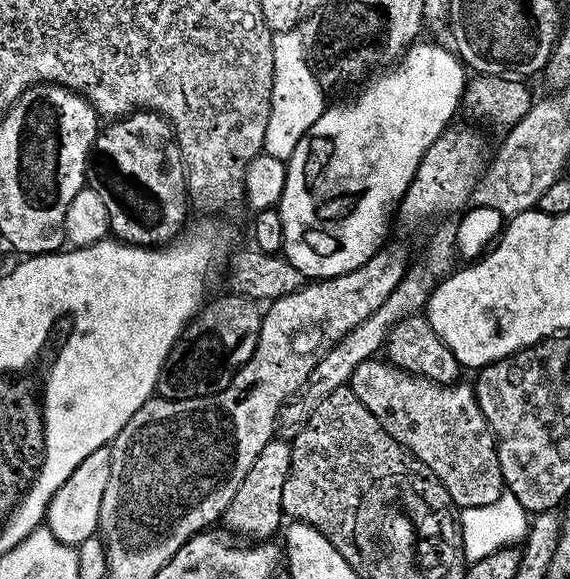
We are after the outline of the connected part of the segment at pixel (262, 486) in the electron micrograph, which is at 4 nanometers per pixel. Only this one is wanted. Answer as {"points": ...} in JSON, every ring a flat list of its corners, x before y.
{"points":[[276,437,271,440,269,445,265,445,265,450,261,452,257,465,251,470,249,477,245,477,245,485,241,485,241,489,237,489,237,497,233,497,227,510,225,523,232,532,243,537,256,535,254,537,256,540,265,541,270,537,275,537,279,526,281,526,281,531,285,523,283,513,285,481,289,481,291,462,293,461,291,449,292,444,288,440,286,443,282,437]]}

